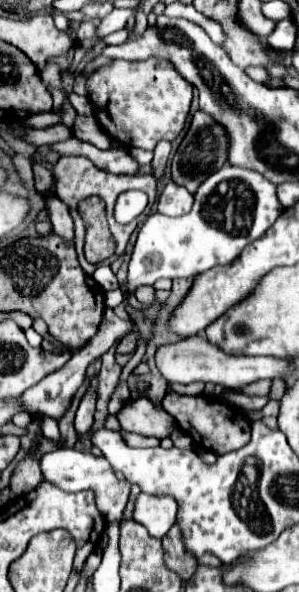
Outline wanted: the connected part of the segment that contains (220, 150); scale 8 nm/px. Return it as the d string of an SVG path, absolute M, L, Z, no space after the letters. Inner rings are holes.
M196 112L192 118L192 124L178 148L178 152L172 158L172 180L180 186L184 186L188 192L196 192L196 188L218 168L224 166L228 152L228 138L220 124L216 124L208 114Z

